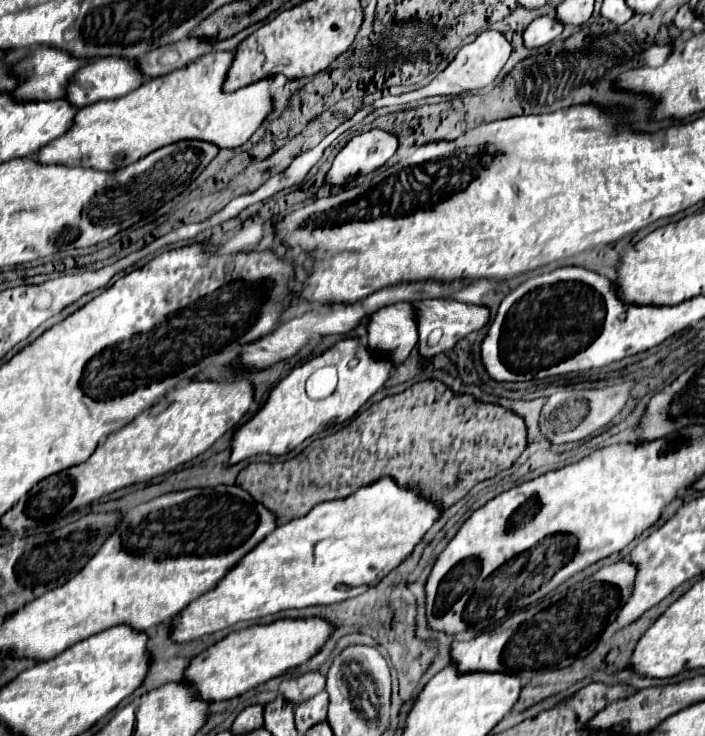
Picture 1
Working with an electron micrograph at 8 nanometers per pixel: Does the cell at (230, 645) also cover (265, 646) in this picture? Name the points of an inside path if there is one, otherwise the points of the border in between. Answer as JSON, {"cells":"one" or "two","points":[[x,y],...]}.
{"cells":"one","points":[[241,655],[259,640]]}

